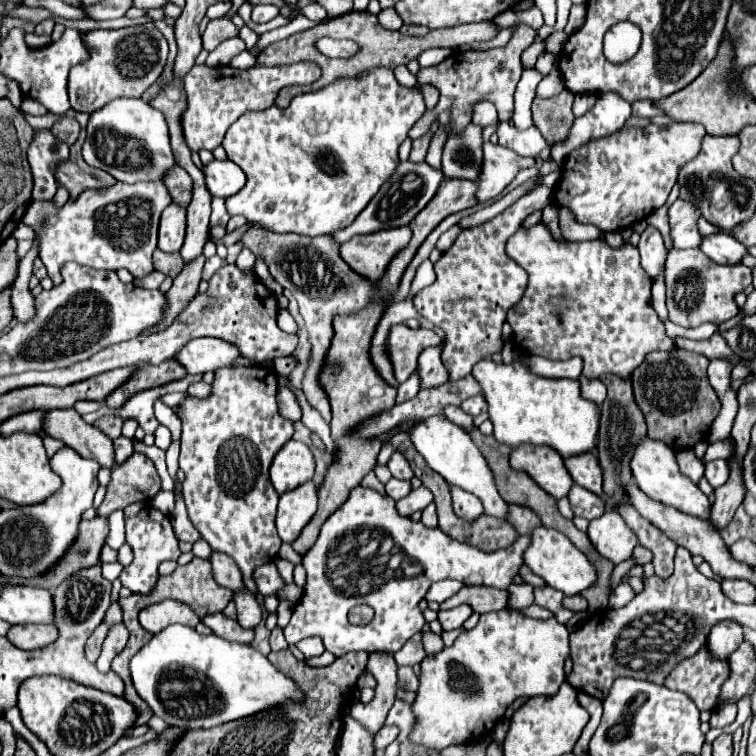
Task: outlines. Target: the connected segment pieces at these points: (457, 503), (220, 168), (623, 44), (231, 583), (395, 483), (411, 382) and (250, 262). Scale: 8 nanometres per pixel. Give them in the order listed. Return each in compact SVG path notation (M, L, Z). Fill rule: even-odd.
M450 488L450 492L452 492L452 502L454 502L454 512L458 518L466 522L474 522L476 518L484 514L482 502L474 494L468 494L466 490L460 490L460 488Z
M212 160L204 166L204 178L206 188L212 196L228 198L236 192L240 192L246 184L246 176L240 166L232 164L230 160Z
M618 22L604 36L604 56L610 62L626 62L640 48L640 30L632 22Z
M212 554L212 570L214 570L214 578L220 586L230 588L232 592L244 590L244 580L240 574L240 568L236 566L236 562L232 562L232 558L228 558L226 554Z
M390 478L388 484L386 484L386 494L394 500L400 500L404 498L408 492L412 490L410 482L404 482L404 480L396 480L396 478Z
M414 372L414 374L412 374L412 378L408 378L408 382L400 384L400 388L398 388L398 398L396 398L396 402L400 404L400 402L406 402L406 400L414 398L414 396L418 394L418 390L420 390L420 380L418 380L418 374Z
M242 250L242 254L236 260L236 266L240 266L242 272L254 272L254 262L256 262L256 256L250 250Z

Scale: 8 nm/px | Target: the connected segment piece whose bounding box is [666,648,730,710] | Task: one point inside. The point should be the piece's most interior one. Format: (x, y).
(700, 677)

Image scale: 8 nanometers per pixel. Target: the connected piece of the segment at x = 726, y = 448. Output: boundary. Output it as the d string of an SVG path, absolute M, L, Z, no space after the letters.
M726 438L726 440L718 440L714 444L708 446L708 452L704 456L704 462L708 460L716 460L716 458L730 458L736 450L736 440L734 438Z

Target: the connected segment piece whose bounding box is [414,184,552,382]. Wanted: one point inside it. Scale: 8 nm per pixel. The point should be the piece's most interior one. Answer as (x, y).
(476, 285)

